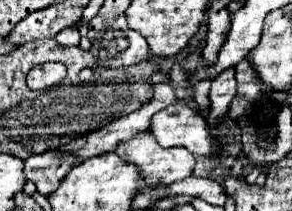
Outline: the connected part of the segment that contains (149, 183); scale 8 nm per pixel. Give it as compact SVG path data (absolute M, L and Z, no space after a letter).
M147 131L131 141L119 143L115 153L125 163L137 167L139 191L181 181L191 175L195 165L195 157L187 153L187 149L159 149Z

